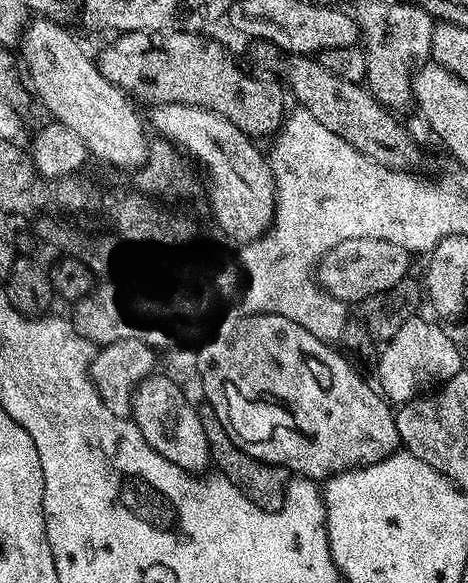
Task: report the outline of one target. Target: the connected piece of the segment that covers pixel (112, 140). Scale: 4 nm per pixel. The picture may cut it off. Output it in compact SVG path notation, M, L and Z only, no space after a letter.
M32 18L20 38L18 52L35 99L37 96L44 103L55 123L70 126L95 159L97 156L116 168L139 168L148 161L150 136L144 133L144 124L136 113L137 105L101 74L97 61L93 57L91 60L83 46L64 28L67 27L55 20Z

